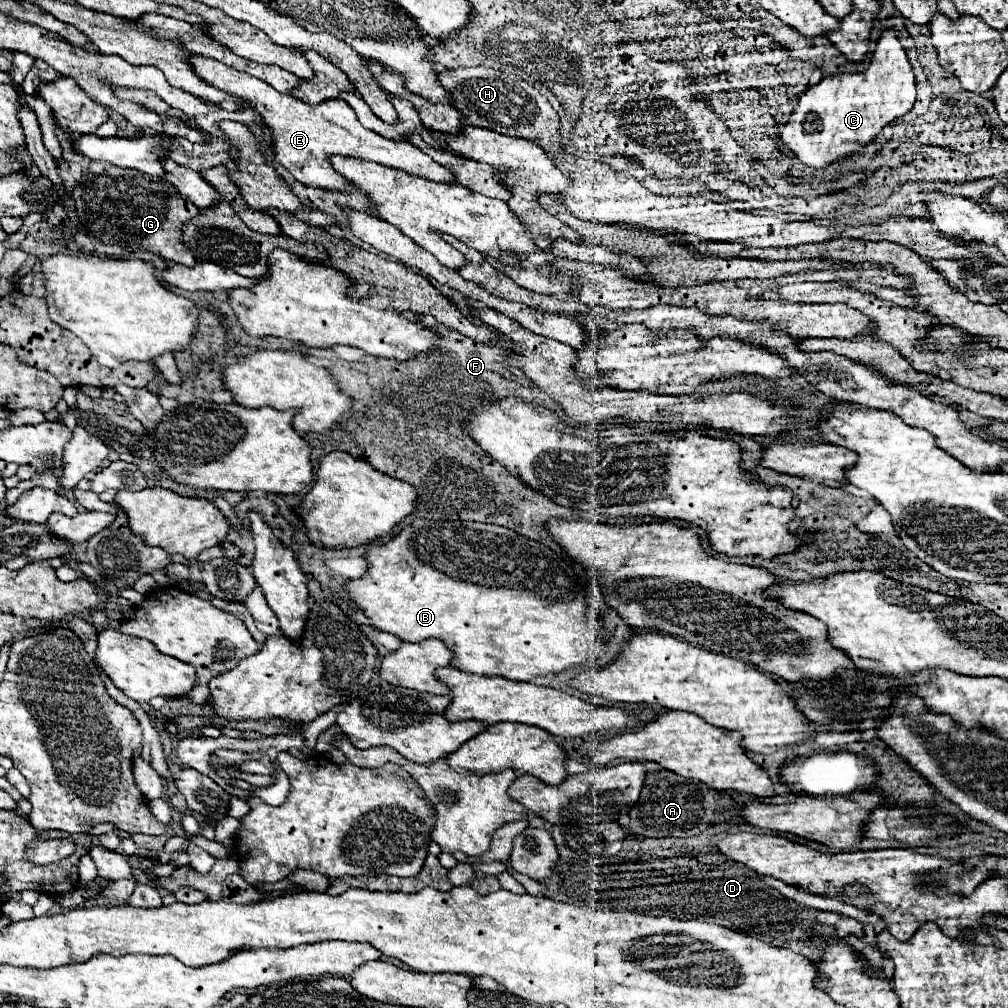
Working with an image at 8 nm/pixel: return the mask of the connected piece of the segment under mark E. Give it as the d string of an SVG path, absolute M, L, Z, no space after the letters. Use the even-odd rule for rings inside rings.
M193 54L189 60L191 70L207 84L237 96L239 100L247 102L251 110L259 114L263 124L269 130L269 146L273 150L275 162L279 162L283 168L287 168L301 184L305 186L315 186L315 188L327 188L327 190L347 190L351 188L345 178L339 174L333 174L333 168L329 166L329 154L341 154L341 156L351 156L351 158L361 158L361 160L371 160L389 168L405 170L407 174L417 174L427 180L435 182L453 182L449 178L449 170L437 166L427 154L423 154L419 148L405 140L389 140L373 130L367 130L361 126L353 114L353 108L341 100L341 98L331 98L321 104L305 104L297 98L289 98L289 94L281 94L273 90L271 86L265 86L265 82L257 78L249 78L247 74L241 74L237 70L227 70L225 64L213 62L211 58Z

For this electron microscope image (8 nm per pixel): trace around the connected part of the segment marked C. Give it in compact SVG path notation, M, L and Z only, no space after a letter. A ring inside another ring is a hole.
M885 30L877 42L871 64L861 74L827 76L817 86L799 96L791 120L781 126L781 140L801 164L821 170L853 154L863 154L863 146L915 104L915 78L905 50L893 30Z

